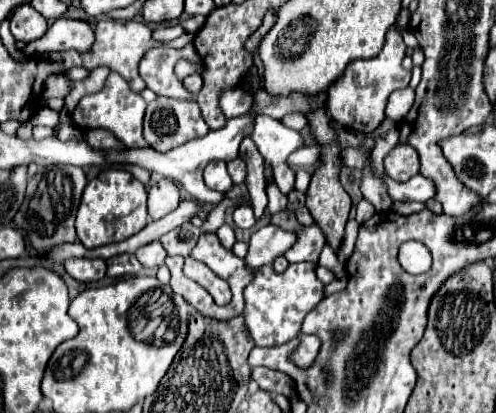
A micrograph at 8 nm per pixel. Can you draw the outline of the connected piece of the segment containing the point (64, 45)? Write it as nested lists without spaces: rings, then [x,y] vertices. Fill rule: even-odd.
[[[59,17],[47,29],[47,33],[41,39],[31,41],[25,47],[25,53],[33,57],[33,55],[39,55],[39,53],[67,51],[67,49],[87,51],[87,49],[91,49],[93,41],[95,41],[95,33],[93,33],[89,23],[67,19],[67,17]]]

